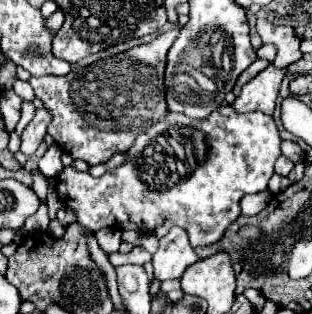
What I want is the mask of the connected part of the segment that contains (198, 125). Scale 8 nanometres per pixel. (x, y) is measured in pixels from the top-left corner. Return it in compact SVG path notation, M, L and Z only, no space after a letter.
M219 106L217 110L213 110L205 120L195 120L195 118L189 118L185 114L167 114L165 118L161 118L157 124L151 124L143 134L139 134L139 138L135 140L135 144L127 150L127 162L119 168L114 168L105 172L103 176L99 178L93 178L89 172L79 172L75 170L73 166L67 166L61 174L59 174L59 182L55 184L55 190L61 198L61 202L71 208L77 216L77 222L83 224L85 228L89 228L91 232L97 232L101 228L109 228L109 226L115 226L115 228L121 228L121 230L141 230L141 232L151 232L155 236L165 236L169 232L171 226L179 226L179 228L185 228L189 234L191 234L191 244L197 248L197 246L207 246L207 244L213 244L217 242L223 232L239 218L241 214L241 208L239 208L239 200L243 198L243 194L255 194L255 192L263 192L267 190L267 182L269 178L275 174L275 162L277 158L281 156L281 136L279 136L279 130L277 130L277 124L273 120L273 116L265 116L263 112L249 112L249 114L239 114L235 112L233 106Z

